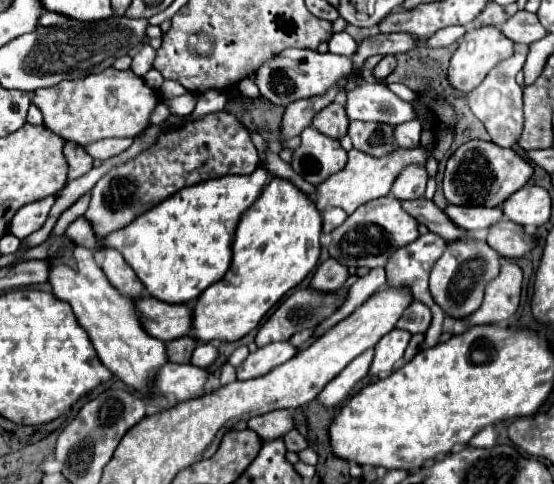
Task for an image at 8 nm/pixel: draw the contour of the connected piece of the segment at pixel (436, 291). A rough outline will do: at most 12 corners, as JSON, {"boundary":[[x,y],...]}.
{"boundary":[[481,240],[449,242],[429,292],[449,318],[467,318],[499,274]]}

